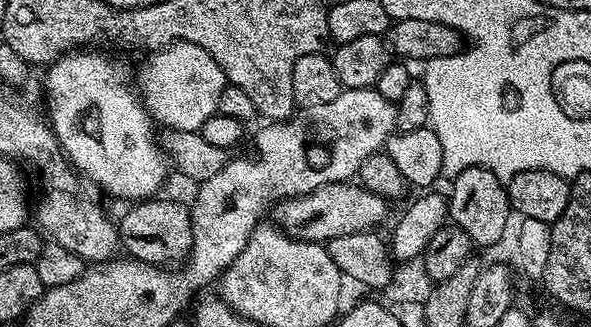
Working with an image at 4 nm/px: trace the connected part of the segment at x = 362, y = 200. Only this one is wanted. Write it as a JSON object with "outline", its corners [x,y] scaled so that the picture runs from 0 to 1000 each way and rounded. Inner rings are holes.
{"outline":[[[607,557],[555,563],[511,599],[472,615],[459,639],[459,673],[467,694],[487,722],[497,722],[501,734],[550,746],[560,728],[574,728],[574,716],[601,716],[636,700],[636,685],[650,679],[651,657],[658,648],[657,630],[660,633],[653,602],[643,587],[616,575]]]}

